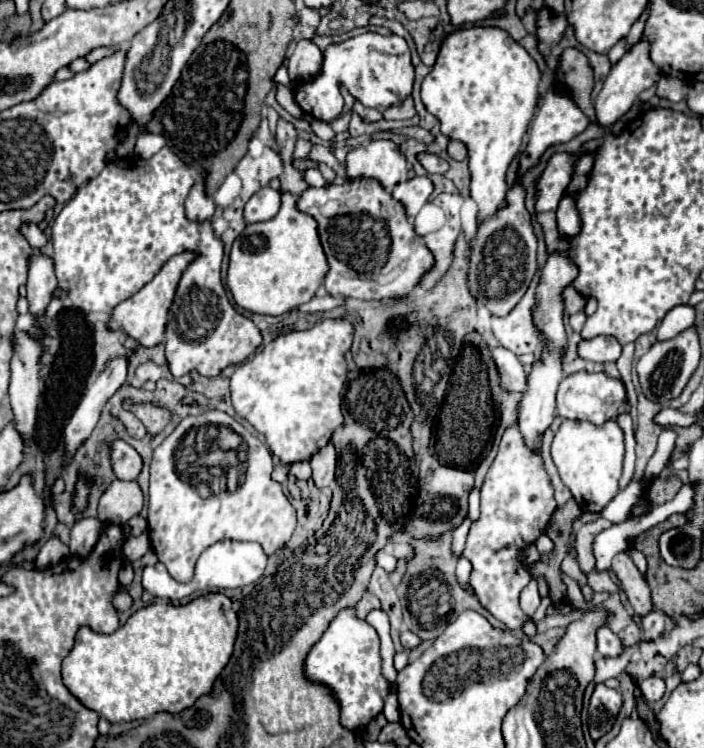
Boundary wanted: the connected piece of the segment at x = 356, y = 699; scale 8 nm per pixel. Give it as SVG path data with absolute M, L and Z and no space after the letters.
M353 608L341 610L329 624L321 640L311 648L305 660L305 674L313 682L327 684L341 704L341 722L353 732L363 732L365 726L383 710L389 696L385 678L381 676L379 636L373 626L359 620Z

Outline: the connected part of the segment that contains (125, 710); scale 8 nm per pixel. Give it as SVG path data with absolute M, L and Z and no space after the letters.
M223 594L199 596L185 606L157 602L131 614L131 618L113 634L99 634L87 626L81 626L77 630L73 650L63 660L63 684L83 706L95 710L111 724L145 720L157 712L179 714L187 706L193 706L199 696L211 690L215 678L221 674L233 654L235 638L237 614L231 608L231 600Z

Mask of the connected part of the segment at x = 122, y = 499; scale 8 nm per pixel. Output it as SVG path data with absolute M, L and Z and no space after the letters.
M113 480L99 500L99 520L107 524L127 524L129 518L137 516L143 508L143 494L135 480L123 482Z

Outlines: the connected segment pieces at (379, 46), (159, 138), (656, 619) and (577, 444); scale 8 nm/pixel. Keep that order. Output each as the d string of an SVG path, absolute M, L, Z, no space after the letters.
M365 32L361 36L347 38L339 44L329 44L323 52L323 66L319 76L313 80L305 78L299 84L295 84L295 102L301 106L301 110L313 118L319 120L325 118L325 114L311 112L311 100L317 102L317 82L319 86L345 86L353 98L357 98L363 106L377 108L377 106L395 106L401 104L413 88L413 66L411 66L411 54L407 48L407 42L397 34L377 34L377 32Z
M141 132L137 138L134 153L145 160L149 159L151 154L159 152L163 146L167 145L167 138L163 138L163 134L149 134L149 132Z
M653 610L647 614L647 618L641 620L643 626L643 636L645 640L657 640L665 632L665 614L659 614L659 610Z
M563 420L551 444L551 456L559 470L563 484L571 490L573 498L583 512L601 512L619 492L619 478L623 472L625 436L617 422L591 424L587 420Z

